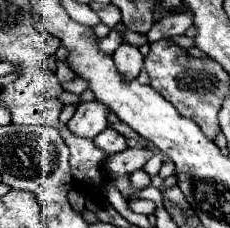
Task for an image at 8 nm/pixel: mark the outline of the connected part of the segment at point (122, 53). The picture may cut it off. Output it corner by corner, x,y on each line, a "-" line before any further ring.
121,44
113,52
113,62
117,66
117,72
125,80
135,80
133,74
139,76
141,68
143,68
143,56
141,56
141,52
135,46
129,46
129,44

